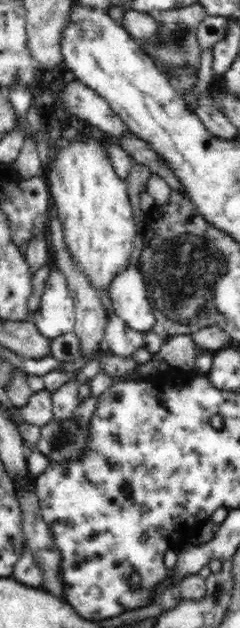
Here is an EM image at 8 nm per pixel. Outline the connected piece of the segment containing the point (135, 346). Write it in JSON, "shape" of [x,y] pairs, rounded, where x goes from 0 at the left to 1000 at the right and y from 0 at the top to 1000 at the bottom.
{"shape":[[[483,498],[446,500],[433,521],[433,553],[496,568],[550,568],[600,551],[600,532],[533,521]]]}

